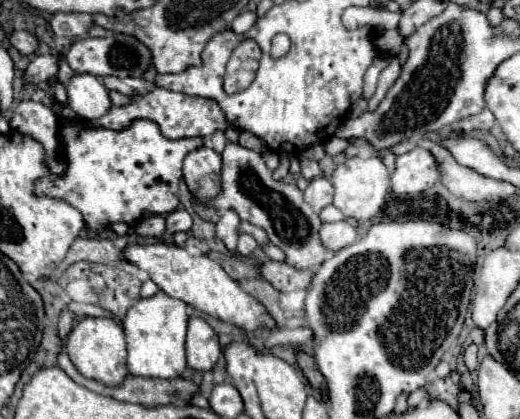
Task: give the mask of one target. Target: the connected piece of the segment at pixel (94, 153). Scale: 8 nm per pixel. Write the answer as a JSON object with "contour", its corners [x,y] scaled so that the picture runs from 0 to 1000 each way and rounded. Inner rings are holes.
{"contour":[[[263,286],[233,315],[179,310],[156,291],[140,291],[113,305],[113,334],[117,368],[129,382],[129,411],[125,420],[79,425],[71,434],[71,463],[102,463],[102,473],[125,473],[137,492],[148,492],[171,544],[156,563],[198,549],[213,530],[252,535],[271,525],[279,506],[333,506],[344,492],[340,453],[352,377],[390,348],[387,329],[325,334],[287,286]]]}

